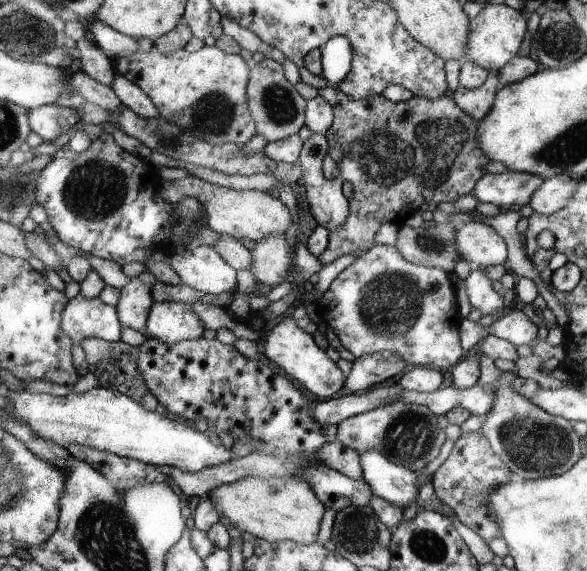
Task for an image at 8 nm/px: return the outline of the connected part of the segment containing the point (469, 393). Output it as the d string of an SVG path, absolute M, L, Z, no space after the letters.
M476 382L469 388L450 385L445 389L438 388L435 392L404 390L399 401L428 406L428 409L437 416L457 407L467 409L471 414L484 416L493 408L496 395L496 384Z

